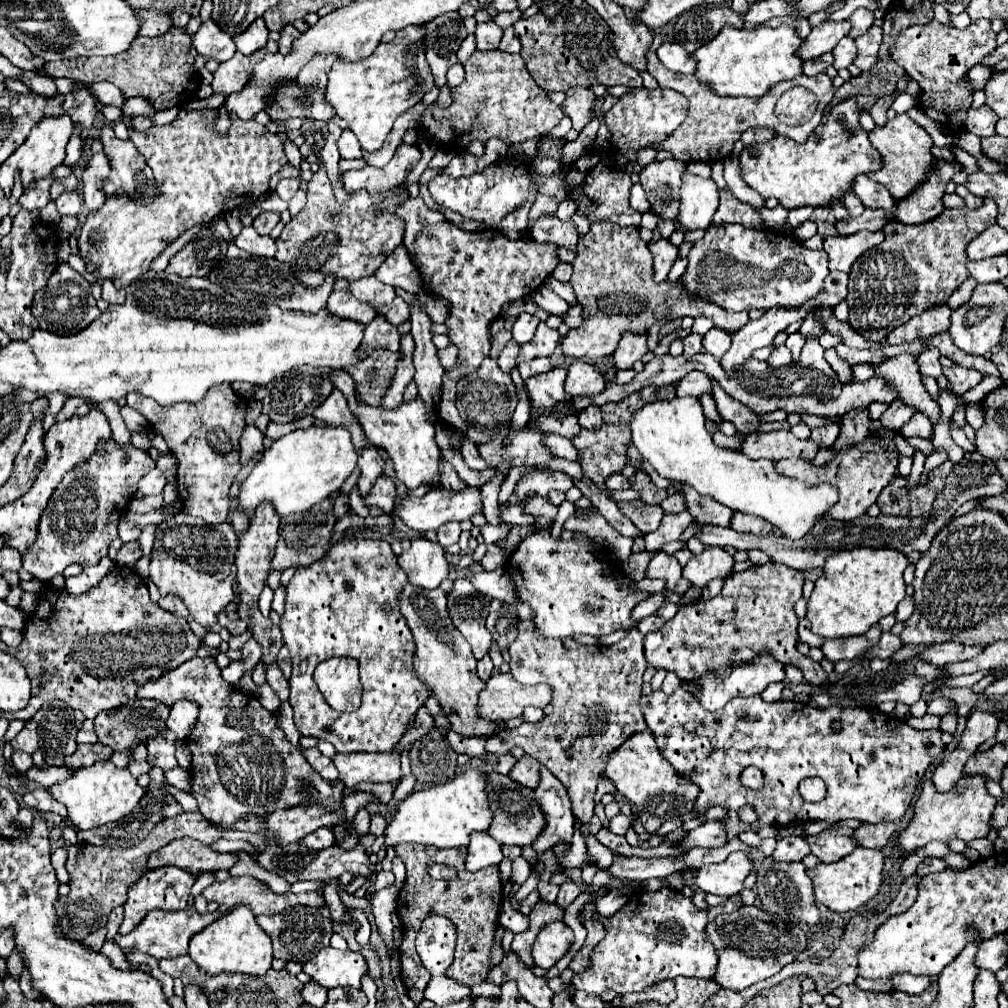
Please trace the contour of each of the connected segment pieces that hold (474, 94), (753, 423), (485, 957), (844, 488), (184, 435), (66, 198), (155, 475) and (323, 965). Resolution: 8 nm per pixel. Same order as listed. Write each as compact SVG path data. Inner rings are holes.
M475 51L469 61L463 63L463 67L465 81L459 87L451 89L453 103L449 107L441 107L437 103L425 105L423 101L419 101L397 119L383 147L375 153L363 151L363 159L369 165L387 165L395 149L403 143L403 137L409 129L419 131L443 151L463 153L465 147L473 141L487 143L491 137L499 137L505 143L515 143L545 135L555 125L559 125L563 117L561 107L555 105L547 97L547 91L533 81L529 71L525 69L521 55L511 55L503 51Z
M711 379L711 385L713 385L713 397L717 401L717 409L719 409L721 417L725 421L731 421L737 427L737 431L741 431L743 435L757 431L759 417L753 411L749 411L749 407L745 407L737 399L729 397L715 379Z
M401 843L395 847L397 857L407 865L407 879L405 885L397 897L397 915L401 919L401 931L403 931L403 943L399 947L399 957L401 957L401 979L409 991L409 997L419 1003L423 1001L423 991L427 983L431 981L431 973L423 967L417 951L415 951L415 935L421 927L421 921L429 913L441 913L449 919L453 919L457 927L457 947L455 947L455 961L449 965L445 971L445 977L457 979L459 983L465 985L475 985L483 983L485 975L489 971L489 957L491 957L491 947L497 941L495 933L499 927L499 907L503 901L503 891L501 891L501 875L495 865L479 869L479 871L467 871L465 869L465 847L453 847L453 849L437 849L437 847L425 847L425 845L415 845L415 843ZM445 855L439 859L439 863L449 863L453 865L459 875L453 881L437 881L431 879L429 867L437 863L437 857Z
M877 437L877 439L865 439L857 447L849 447L841 451L841 455L837 455L837 459L833 463L827 463L825 467L817 467L805 459L783 459L775 463L775 469L779 475L799 479L809 487L815 487L819 483L831 483L839 493L839 501L825 513L825 517L839 519L839 521L851 521L855 517L865 515L867 509L877 501L881 489L891 481L891 477L895 477L897 455L899 451L895 449L891 441Z
M221 383L211 387L207 397L199 403L161 407L143 395L127 395L127 405L147 419L149 427L167 441L171 453L177 457L177 485L183 511L203 517L205 523L223 523L229 511L229 487L241 469L239 437L245 429L245 399L232 389L231 384Z
M63 193L55 199L59 215L77 215L81 211L81 195L77 193Z
M153 469L151 473L147 473L139 483L139 491L143 495L159 495L163 487L165 487L165 477L159 469Z
M325 947L317 953L317 957L303 965L303 971L327 989L337 985L361 989L361 977L367 973L367 961L361 953L351 949L339 951Z

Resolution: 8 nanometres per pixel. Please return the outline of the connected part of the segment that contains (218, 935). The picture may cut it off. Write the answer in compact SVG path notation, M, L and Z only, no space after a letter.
M237 907L225 913L221 919L205 927L201 935L193 937L189 943L191 959L209 975L219 973L247 973L247 975L265 975L271 967L271 939L255 923L255 915L247 907Z

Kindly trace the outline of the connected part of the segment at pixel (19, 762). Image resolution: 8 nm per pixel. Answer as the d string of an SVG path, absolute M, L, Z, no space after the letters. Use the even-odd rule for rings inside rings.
M15 751L13 757L11 757L11 761L13 761L13 765L15 765L17 771L27 771L29 767L33 767L33 759L25 751Z

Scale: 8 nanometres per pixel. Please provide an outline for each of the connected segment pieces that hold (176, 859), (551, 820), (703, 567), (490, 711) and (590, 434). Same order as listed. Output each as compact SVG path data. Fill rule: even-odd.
M173 839L165 847L151 853L147 865L149 869L175 865L179 869L185 869L191 875L199 875L205 871L231 869L235 861L237 861L235 853L217 853L193 839Z
M543 765L539 769L539 775L541 781L535 789L535 799L545 815L545 827L533 843L533 849L537 853L551 849L553 843L571 843L575 823L571 813L571 801L563 783L557 781L557 777Z
M707 547L701 555L693 555L683 567L683 577L693 589L705 589L715 577L727 577L733 571L733 557L721 547Z
M499 673L479 693L477 713L487 721L507 721L519 717L527 705L545 707L549 701L551 691L547 685L523 685L511 673Z
M673 385L667 387L643 387L637 393L631 393L629 397L625 397L621 403L607 403L607 431L601 427L599 431L589 431L589 429L581 429L579 435L575 435L571 439L573 447L579 451L579 465L583 469L583 475L587 479L591 479L597 485L603 485L605 477L611 473L619 473L625 465L627 465L627 443L631 441L629 435L629 419L633 417L633 411L641 409L645 403L649 401L657 401L657 399L673 399Z

